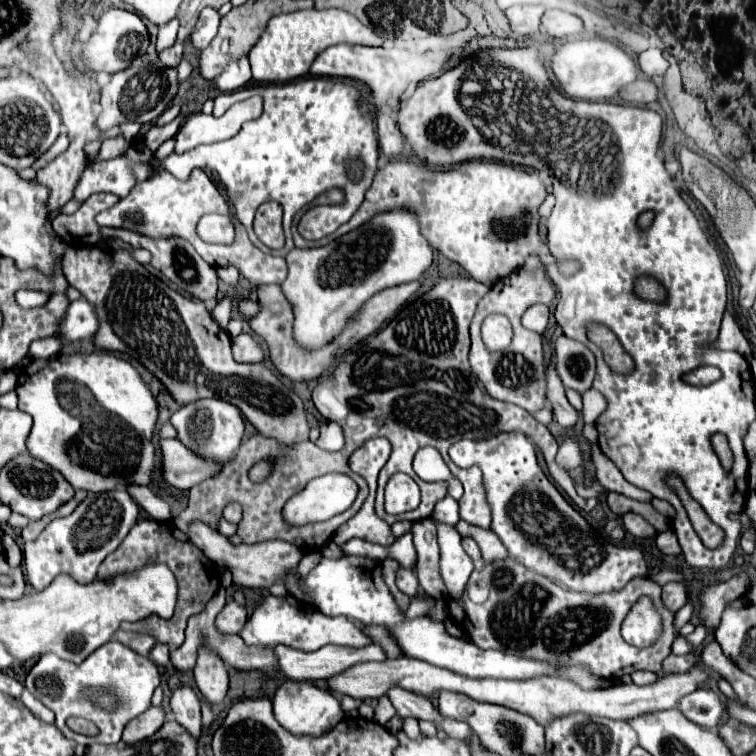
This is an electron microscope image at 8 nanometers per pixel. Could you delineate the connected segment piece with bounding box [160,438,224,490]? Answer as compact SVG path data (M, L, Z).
M178 438L162 440L160 446L164 456L164 478L168 484L180 490L190 490L194 484L218 476L224 468L220 462L196 456L196 452L184 448Z

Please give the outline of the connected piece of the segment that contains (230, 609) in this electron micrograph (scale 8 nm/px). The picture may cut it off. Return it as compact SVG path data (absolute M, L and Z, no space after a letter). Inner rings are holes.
M230 600L222 608L222 612L216 616L216 626L224 634L238 634L244 628L246 618L248 618L246 608L242 604L238 604L236 600Z

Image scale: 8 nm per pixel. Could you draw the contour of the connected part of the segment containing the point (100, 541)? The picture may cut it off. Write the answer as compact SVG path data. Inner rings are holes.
M124 488L102 494L88 494L86 500L70 516L52 520L34 542L24 544L22 566L28 584L34 590L44 590L60 572L72 574L82 584L92 582L102 560L120 546L136 518L138 504Z

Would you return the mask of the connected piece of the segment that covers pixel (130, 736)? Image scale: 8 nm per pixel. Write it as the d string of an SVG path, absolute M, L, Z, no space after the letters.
M154 706L148 708L148 712L140 714L136 720L132 720L132 722L124 728L122 740L124 740L126 744L134 744L134 742L140 742L140 740L156 734L156 732L162 728L164 718L166 718L164 708L154 708Z

